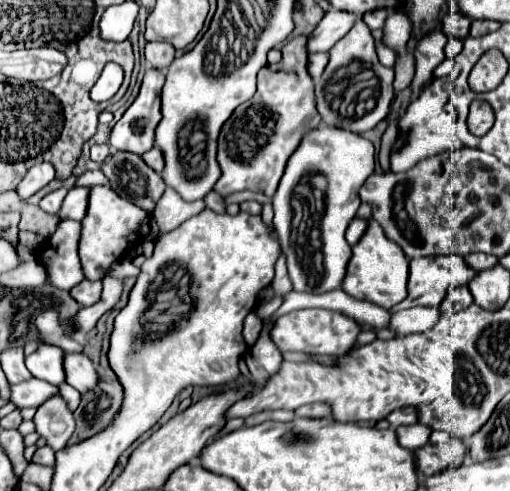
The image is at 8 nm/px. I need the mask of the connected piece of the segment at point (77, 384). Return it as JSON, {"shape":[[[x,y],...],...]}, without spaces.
{"shape":[[[65,354],[63,370],[65,382],[75,390],[79,390],[81,394],[83,390],[91,390],[91,386],[95,386],[95,382],[99,380],[95,366],[85,354]]]}

